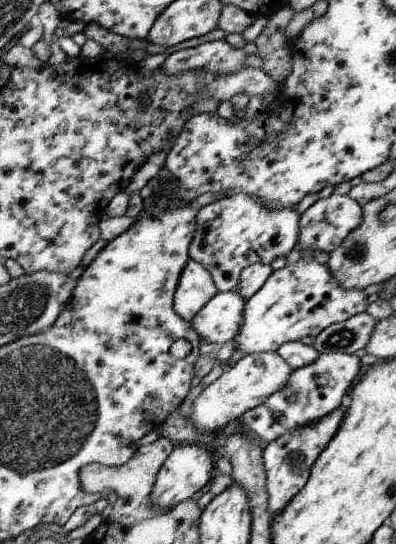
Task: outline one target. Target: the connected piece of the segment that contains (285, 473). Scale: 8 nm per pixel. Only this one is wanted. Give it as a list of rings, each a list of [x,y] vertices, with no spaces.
[[[346,404],[345,406],[341,406],[337,411],[331,412],[331,415],[328,415],[327,417],[324,417],[322,420],[319,420],[317,423],[314,423],[313,425],[302,427],[295,430],[289,430],[287,434],[285,434],[283,437],[280,437],[278,440],[272,441],[267,448],[265,448],[262,452],[262,458],[264,461],[265,466],[265,473],[266,473],[266,492],[268,495],[268,514],[270,515],[270,518],[277,519],[281,512],[284,512],[284,509],[290,504],[290,501],[305,487],[305,484],[308,482],[308,479],[310,478],[310,469],[312,468],[312,465],[317,461],[317,458],[323,453],[323,450],[329,445],[329,442],[335,437],[335,434],[337,433],[337,430],[339,429],[339,426],[341,425],[344,412],[346,411]]]

